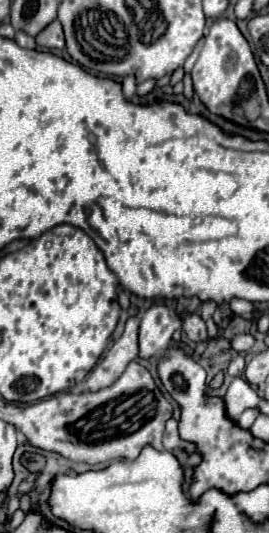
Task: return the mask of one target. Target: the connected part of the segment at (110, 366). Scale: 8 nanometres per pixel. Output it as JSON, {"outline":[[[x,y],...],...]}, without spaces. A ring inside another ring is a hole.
{"outline":[[[129,317],[125,323],[123,335],[113,343],[113,347],[105,353],[105,357],[95,365],[95,369],[87,375],[83,391],[99,391],[111,381],[117,381],[117,377],[127,369],[131,361],[139,358],[139,317]]]}

